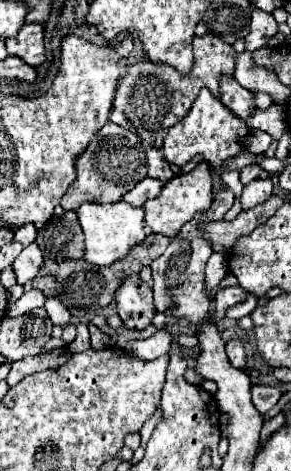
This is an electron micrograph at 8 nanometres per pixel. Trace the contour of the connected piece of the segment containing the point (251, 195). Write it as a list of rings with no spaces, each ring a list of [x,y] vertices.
[[[257,178],[253,182],[249,182],[243,192],[241,192],[241,208],[251,208],[251,206],[257,206],[259,202],[265,202],[269,196],[271,196],[271,188],[273,188],[273,182],[271,178]]]

